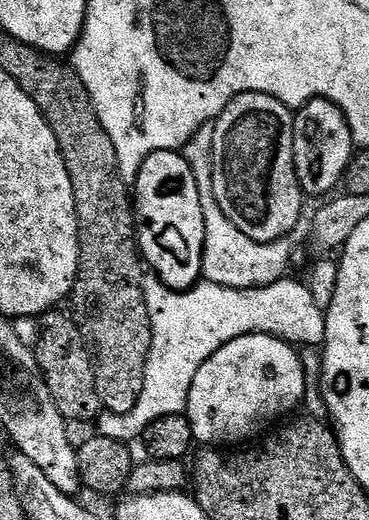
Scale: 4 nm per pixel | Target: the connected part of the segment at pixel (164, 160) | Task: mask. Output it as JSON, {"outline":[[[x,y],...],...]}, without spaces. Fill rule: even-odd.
{"outline":[[[170,150],[154,152],[141,164],[134,179],[134,230],[144,230],[144,234],[134,234],[134,238],[144,238],[138,250],[148,250],[148,246],[152,246],[145,258],[156,258],[156,262],[160,262],[160,258],[168,262],[168,250],[156,250],[160,242],[168,242],[168,222],[192,222],[192,226],[196,226],[196,222],[204,222],[202,214],[196,214],[196,206],[188,206],[188,202],[184,202],[184,206],[180,206],[180,202],[168,202],[168,182],[172,182],[172,190],[176,190],[176,182],[180,182],[184,190],[188,190],[188,186],[196,182],[197,171],[192,170],[191,164],[186,159],[179,158],[180,156]],[[148,206],[152,206],[152,210],[148,210]]]}

